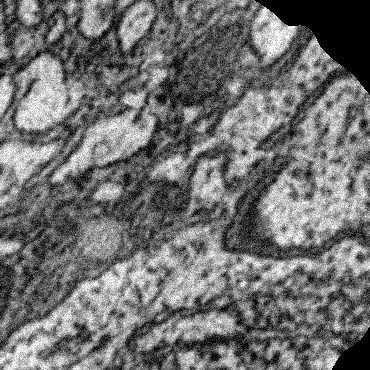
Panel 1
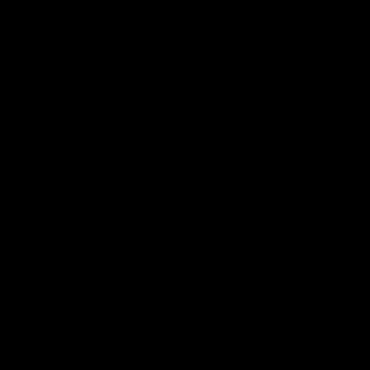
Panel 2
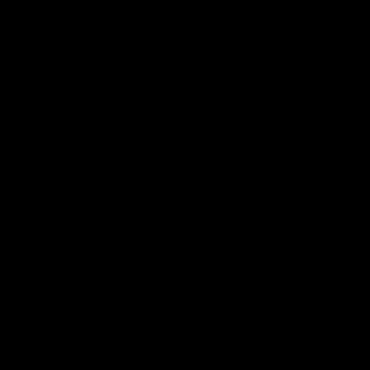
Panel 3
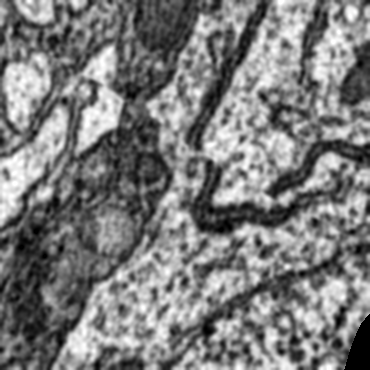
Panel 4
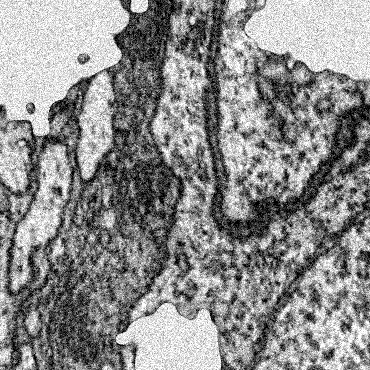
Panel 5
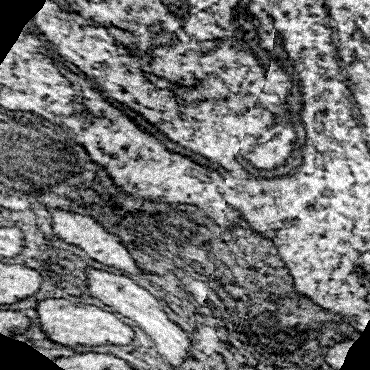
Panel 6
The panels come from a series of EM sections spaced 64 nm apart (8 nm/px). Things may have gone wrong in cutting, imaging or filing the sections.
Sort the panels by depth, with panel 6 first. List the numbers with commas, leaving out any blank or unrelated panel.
6, 5, 4, 1

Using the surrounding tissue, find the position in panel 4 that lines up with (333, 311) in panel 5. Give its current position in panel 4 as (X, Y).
(267, 344)

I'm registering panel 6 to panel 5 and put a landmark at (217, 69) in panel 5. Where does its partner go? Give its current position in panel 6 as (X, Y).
(129, 101)

